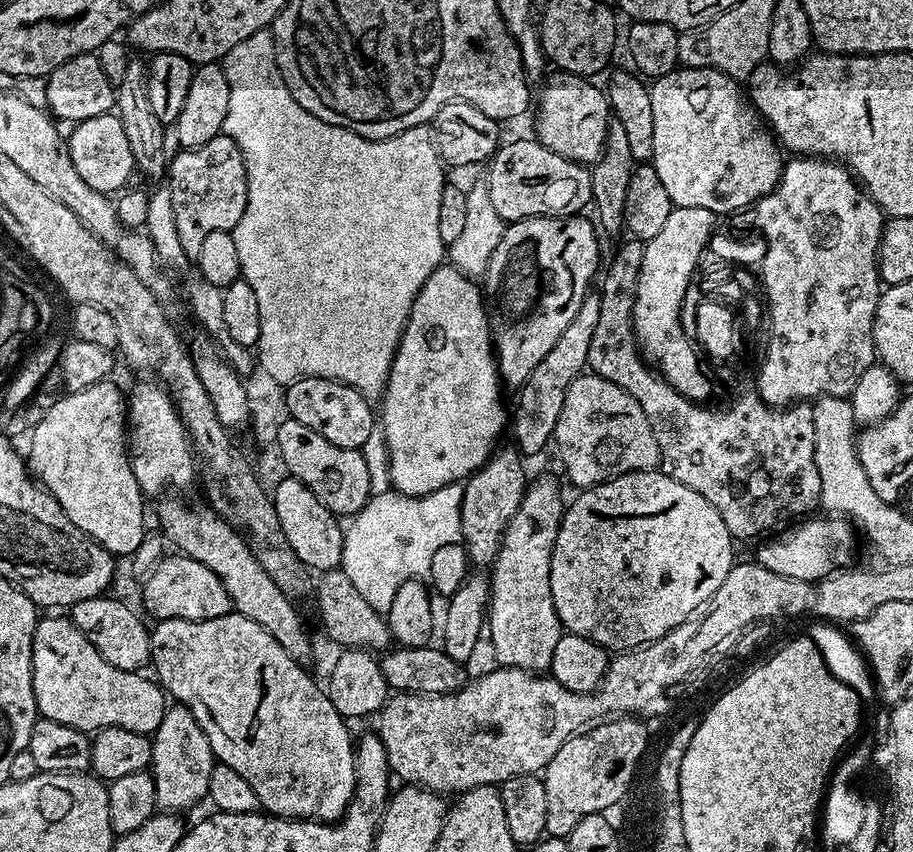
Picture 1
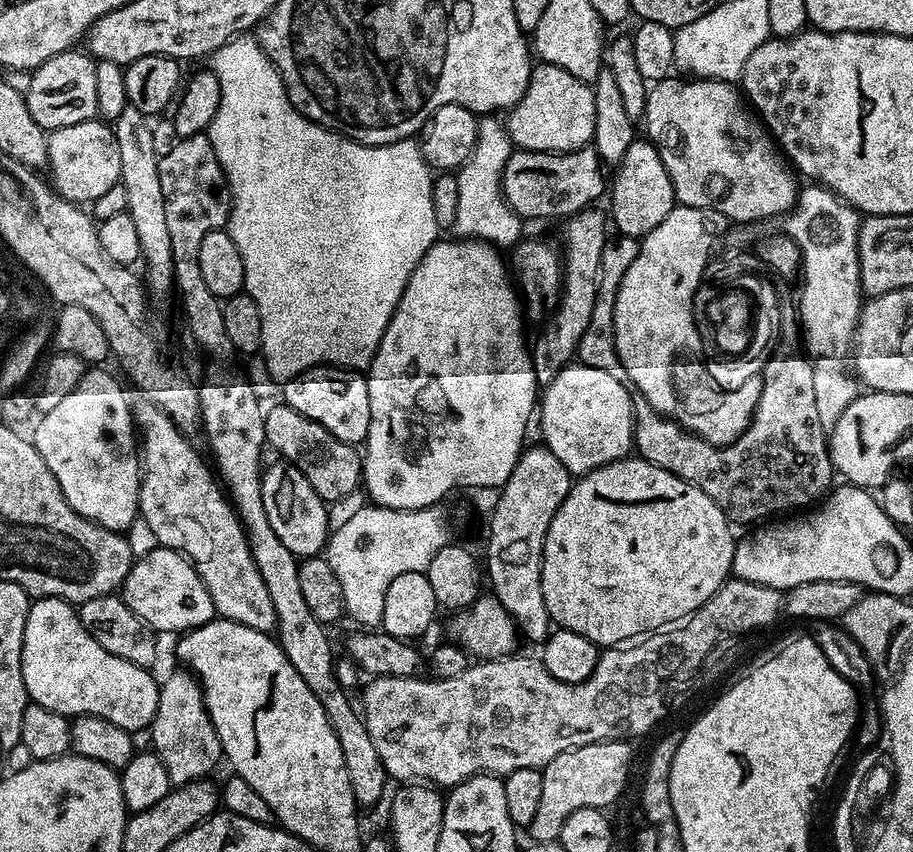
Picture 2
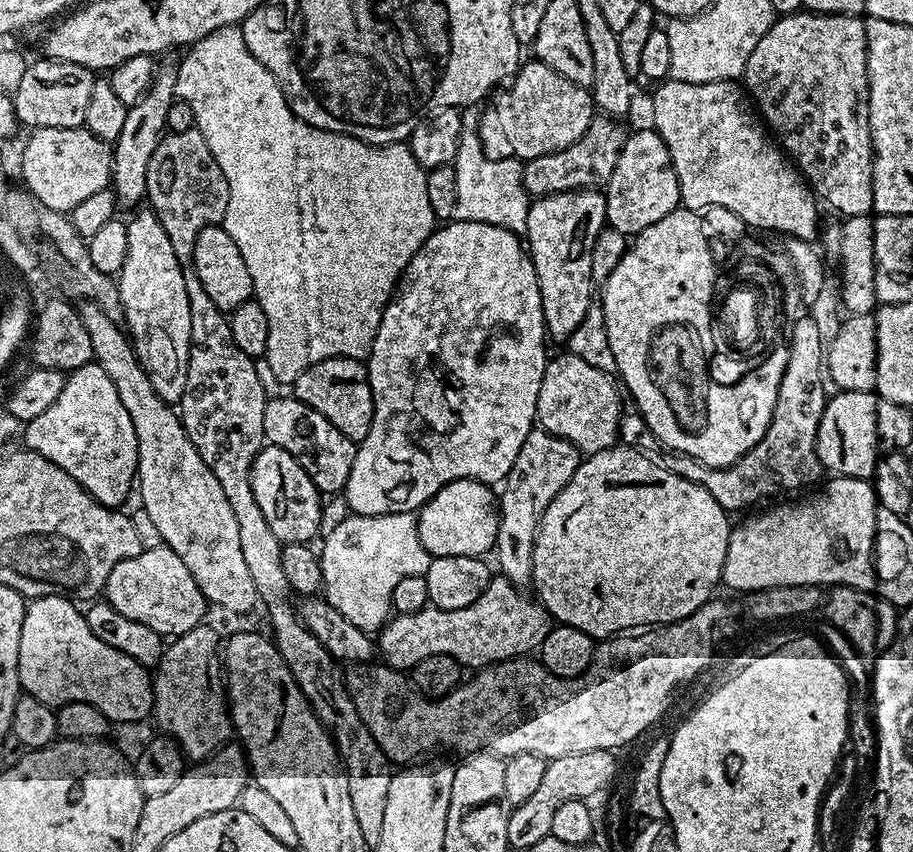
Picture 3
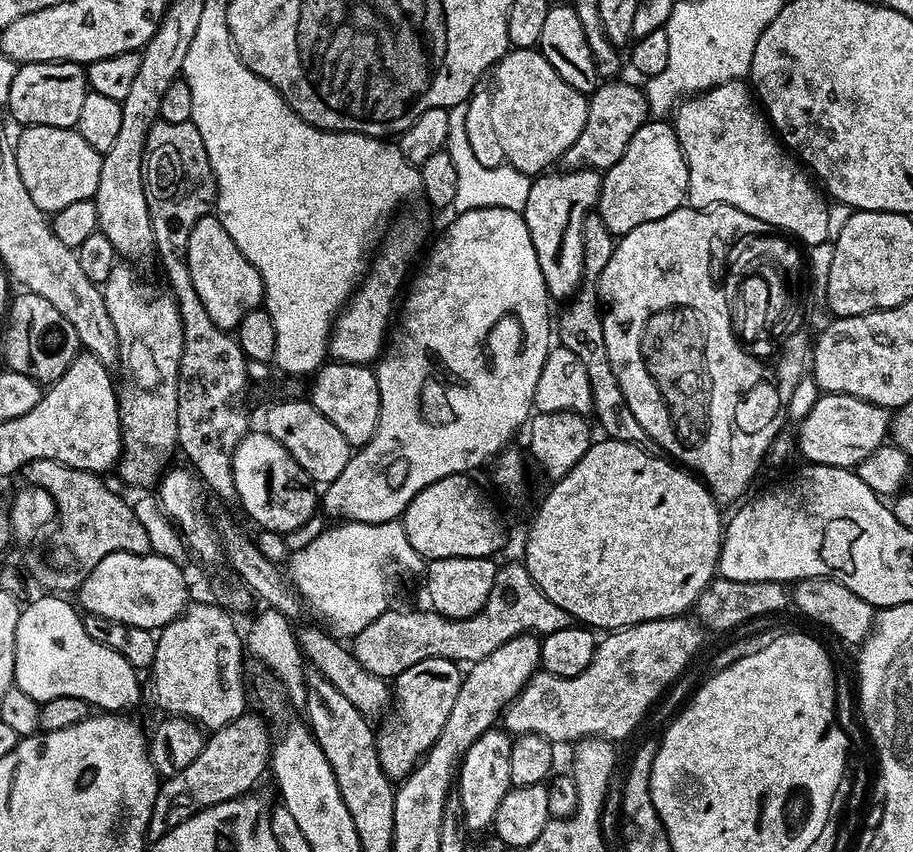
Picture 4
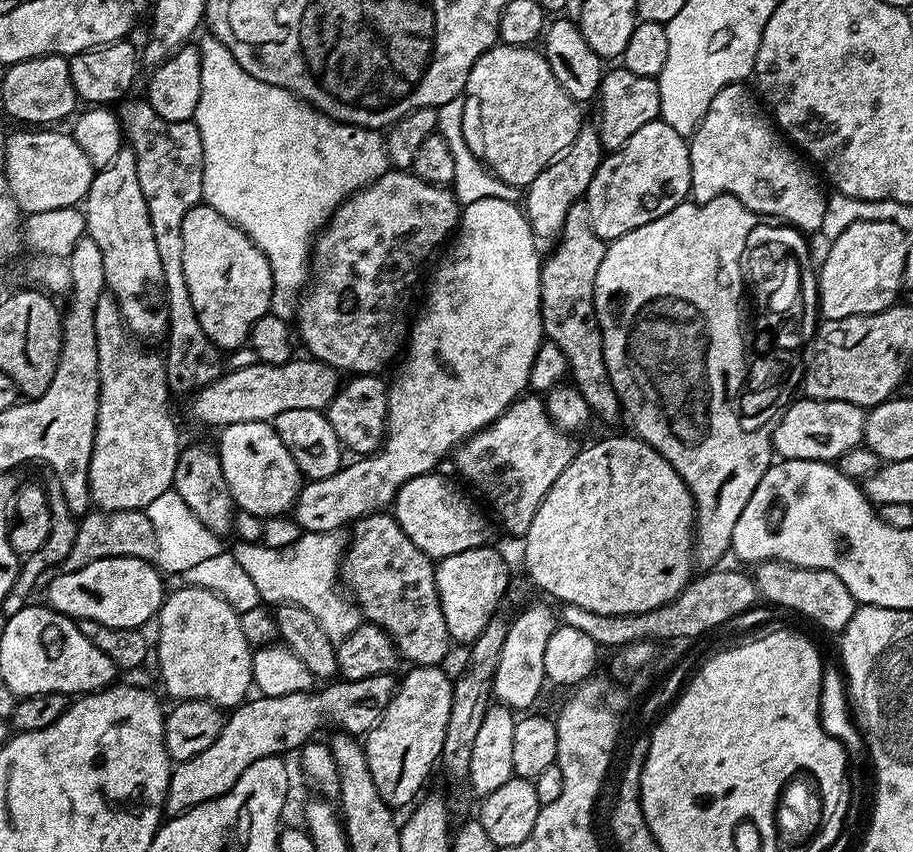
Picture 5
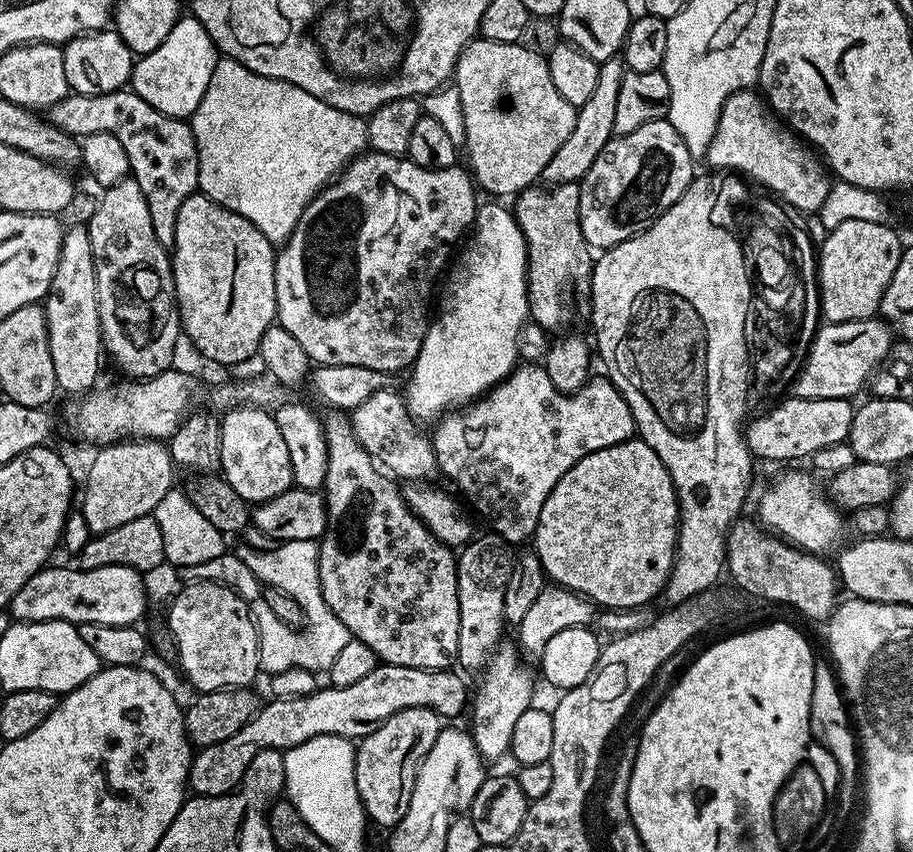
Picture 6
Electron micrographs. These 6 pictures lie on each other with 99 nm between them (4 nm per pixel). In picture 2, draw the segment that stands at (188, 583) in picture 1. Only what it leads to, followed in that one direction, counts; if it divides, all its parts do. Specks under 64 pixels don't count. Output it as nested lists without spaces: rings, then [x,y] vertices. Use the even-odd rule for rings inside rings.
[[[156,547],[153,552],[139,557],[126,574],[122,585],[126,606],[138,614],[157,633],[183,634],[217,619],[216,607],[206,590],[206,582],[196,572],[196,565],[181,552],[172,548]]]

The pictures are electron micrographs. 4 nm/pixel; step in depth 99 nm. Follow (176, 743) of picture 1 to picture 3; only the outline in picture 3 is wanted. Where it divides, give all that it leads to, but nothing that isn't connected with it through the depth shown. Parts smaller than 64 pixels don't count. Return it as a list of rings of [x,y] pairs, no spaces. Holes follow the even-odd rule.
[[[207,623],[199,624],[194,630],[175,637],[165,647],[164,655],[154,669],[152,698],[154,701],[154,720],[160,723],[159,731],[167,734],[180,745],[181,752],[189,761],[207,760],[212,753],[229,743],[232,721],[228,714],[226,699],[226,676],[222,671],[222,636]]]

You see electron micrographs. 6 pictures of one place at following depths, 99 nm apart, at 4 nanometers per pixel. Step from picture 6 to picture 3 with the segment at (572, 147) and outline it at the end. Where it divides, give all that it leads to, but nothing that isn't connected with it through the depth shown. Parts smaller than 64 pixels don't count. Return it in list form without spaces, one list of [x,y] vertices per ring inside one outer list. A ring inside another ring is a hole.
[[[579,188],[573,192],[541,196],[533,199],[528,205],[526,251],[532,258],[532,265],[538,278],[538,290],[542,294],[544,331],[549,341],[568,341],[570,334],[574,334],[574,330],[582,326],[582,318],[586,318],[586,310],[590,310],[590,306],[594,303],[594,296],[592,296],[594,242],[598,242],[598,234],[605,226],[606,198],[603,191],[595,188]]]

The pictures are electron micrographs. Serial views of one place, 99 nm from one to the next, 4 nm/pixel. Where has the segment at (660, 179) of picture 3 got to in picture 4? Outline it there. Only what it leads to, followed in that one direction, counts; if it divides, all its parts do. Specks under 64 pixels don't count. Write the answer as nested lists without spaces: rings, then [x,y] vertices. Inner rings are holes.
[[[652,118],[640,127],[634,138],[630,138],[626,154],[603,173],[598,214],[613,237],[619,238],[634,230],[634,226],[642,226],[642,222],[666,218],[666,214],[685,203],[687,194],[688,167],[676,130],[671,123]]]

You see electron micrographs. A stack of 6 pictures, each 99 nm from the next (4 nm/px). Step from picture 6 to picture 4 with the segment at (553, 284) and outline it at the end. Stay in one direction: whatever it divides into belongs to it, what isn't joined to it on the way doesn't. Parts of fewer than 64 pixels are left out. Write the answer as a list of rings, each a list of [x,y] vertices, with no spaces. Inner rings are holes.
[[[590,214],[586,218],[586,222],[584,223],[584,279],[580,281],[580,288],[576,292],[575,296],[572,297],[571,300],[567,301],[563,305],[564,313],[560,316],[560,328],[558,324],[558,344],[559,347],[565,348],[566,350],[570,350],[578,359],[581,360],[582,366],[586,366],[586,378],[590,378],[590,390],[592,391],[592,410],[591,415],[593,417],[596,416],[595,423],[598,425],[600,423],[600,428],[605,437],[609,440],[617,440],[618,442],[626,442],[627,444],[639,444],[643,445],[645,443],[646,437],[644,434],[644,431],[642,430],[642,426],[638,426],[638,418],[634,418],[634,414],[630,414],[630,406],[626,406],[626,398],[622,394],[622,386],[618,386],[618,378],[614,374],[614,370],[610,366],[610,354],[606,350],[606,338],[604,337],[604,318],[602,315],[602,305],[600,302],[600,294],[598,291],[598,285],[600,282],[600,275],[602,274],[602,270],[606,270],[606,262],[610,262],[610,254],[613,252],[613,250],[616,249],[616,240],[613,237],[612,232],[610,229],[606,226],[606,222],[602,222],[602,218],[599,214]]]

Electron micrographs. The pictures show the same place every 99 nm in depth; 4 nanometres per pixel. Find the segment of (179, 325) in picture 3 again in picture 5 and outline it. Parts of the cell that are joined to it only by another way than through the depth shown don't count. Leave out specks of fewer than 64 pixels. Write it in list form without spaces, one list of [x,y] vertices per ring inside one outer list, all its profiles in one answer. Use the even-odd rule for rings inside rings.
[[[105,294],[98,298],[98,306],[94,310],[94,338],[98,342],[98,378],[100,379],[100,397],[98,398],[98,414],[96,415],[96,433],[94,434],[94,450],[90,454],[90,466],[88,467],[88,493],[92,495],[92,504],[97,509],[105,512],[121,512],[122,510],[146,510],[158,494],[166,494],[172,488],[174,482],[174,470],[178,466],[178,458],[182,441],[180,432],[176,429],[176,420],[168,409],[168,396],[170,389],[166,378],[166,360],[163,355],[156,352],[147,352],[145,345],[139,339],[133,337],[128,331],[124,320],[120,316],[120,307],[111,294]]]

